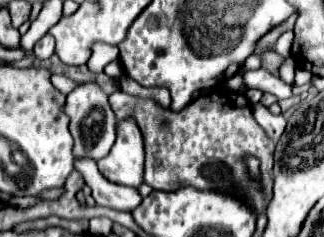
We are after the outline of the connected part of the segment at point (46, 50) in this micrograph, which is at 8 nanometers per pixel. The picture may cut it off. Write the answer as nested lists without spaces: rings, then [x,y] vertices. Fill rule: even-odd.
[[[45,34],[37,44],[35,44],[35,58],[37,60],[47,60],[47,58],[51,58],[53,56],[53,48],[55,48],[55,40],[53,40],[53,36],[49,36],[49,34]]]

